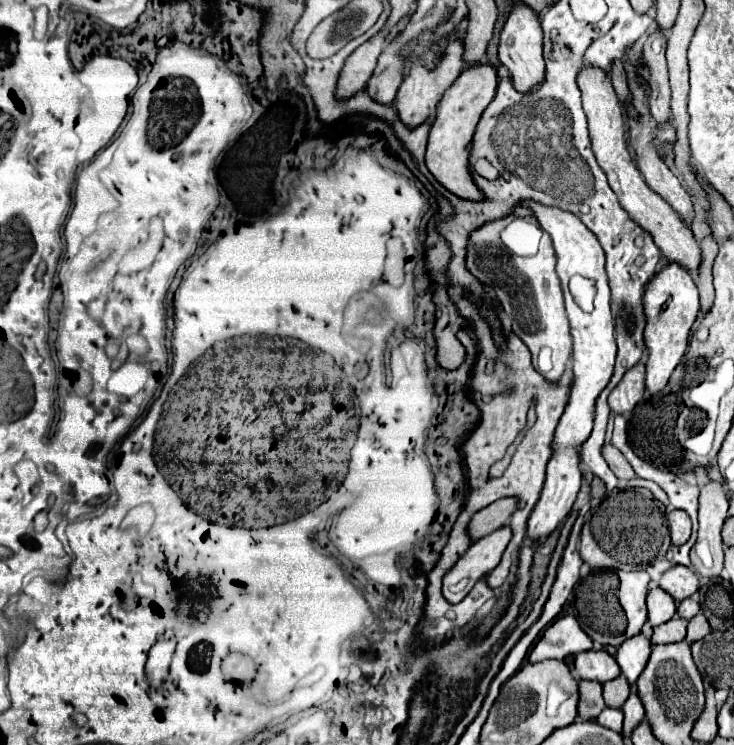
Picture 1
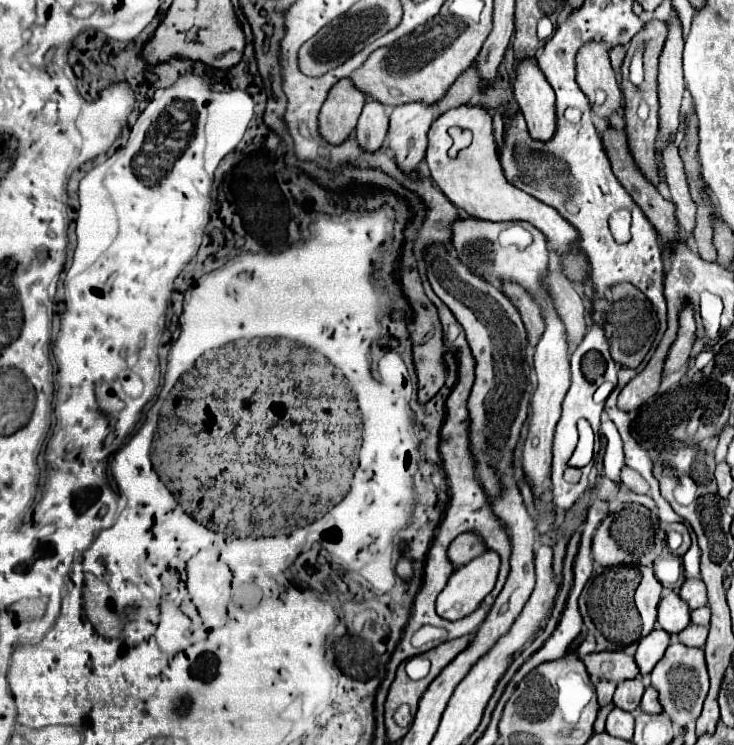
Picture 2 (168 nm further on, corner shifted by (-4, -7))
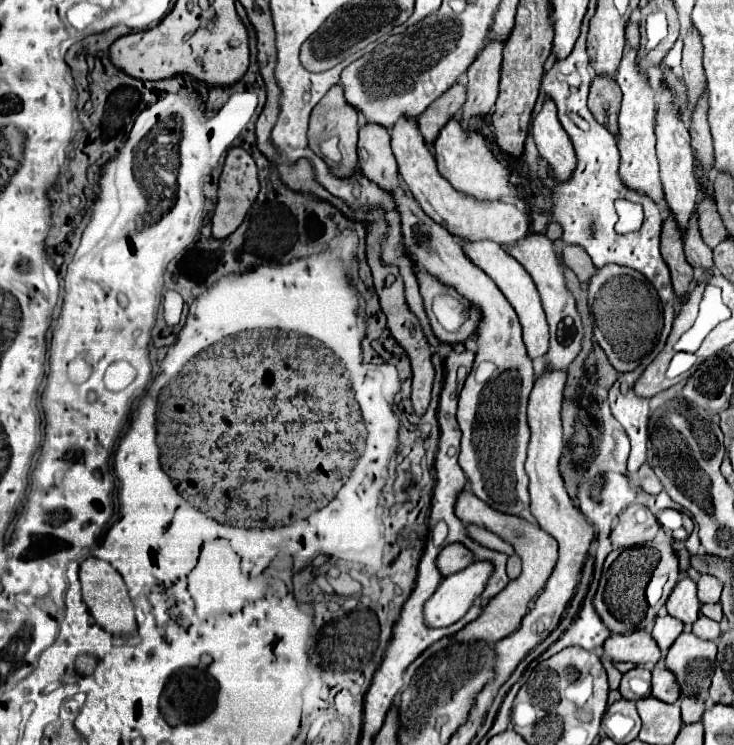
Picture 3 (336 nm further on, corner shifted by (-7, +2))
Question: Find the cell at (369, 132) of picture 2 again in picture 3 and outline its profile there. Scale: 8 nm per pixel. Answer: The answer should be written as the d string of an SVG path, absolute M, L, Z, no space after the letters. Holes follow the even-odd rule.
M361 125L357 149L363 175L393 195L397 213L401 215L403 243L411 257L419 261L423 269L435 273L435 277L441 281L455 285L459 293L483 309L483 321L477 331L477 355L473 371L469 373L459 395L457 423L463 433L459 465L467 475L471 491L479 499L497 511L521 515L523 509L529 509L529 477L523 469L523 463L529 443L527 399L533 389L535 375L531 359L527 357L525 345L521 341L519 319L503 293L495 289L493 281L481 269L471 265L471 261L467 261L459 241L455 241L445 227L437 225L429 215L425 215L411 193L407 195L397 175L397 161L391 151L391 137L387 129L379 129L379 125Z

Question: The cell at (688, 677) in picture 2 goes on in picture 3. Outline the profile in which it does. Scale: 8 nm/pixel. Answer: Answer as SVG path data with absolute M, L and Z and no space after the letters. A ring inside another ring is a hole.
M683 631L667 651L667 669L671 669L683 687L683 695L703 691L711 683L715 671L717 645L713 641L703 641L691 631Z

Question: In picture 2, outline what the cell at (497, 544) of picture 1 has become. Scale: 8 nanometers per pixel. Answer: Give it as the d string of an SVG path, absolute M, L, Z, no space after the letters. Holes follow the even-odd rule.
M486 550L478 558L460 566L440 592L436 612L448 620L458 620L476 610L476 606L480 606L480 602L492 592L498 568L500 556L494 550Z

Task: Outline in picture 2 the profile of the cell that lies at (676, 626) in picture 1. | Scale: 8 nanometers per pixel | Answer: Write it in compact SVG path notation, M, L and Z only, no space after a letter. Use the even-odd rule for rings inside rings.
M688 624L682 632L676 634L678 642L682 642L684 646L704 646L706 636L708 636L708 628L696 624Z

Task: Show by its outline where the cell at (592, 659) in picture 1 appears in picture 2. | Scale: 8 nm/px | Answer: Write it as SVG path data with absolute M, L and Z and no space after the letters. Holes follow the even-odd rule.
M594 652L594 654L588 654L582 662L588 674L600 680L622 682L628 678L636 678L638 674L634 658L626 656L624 652Z

